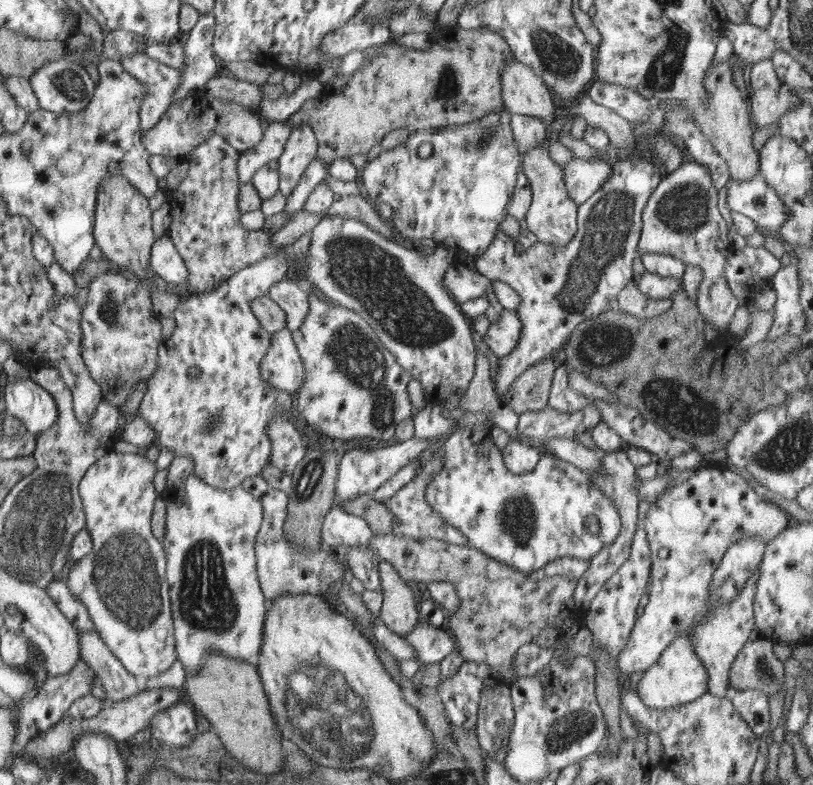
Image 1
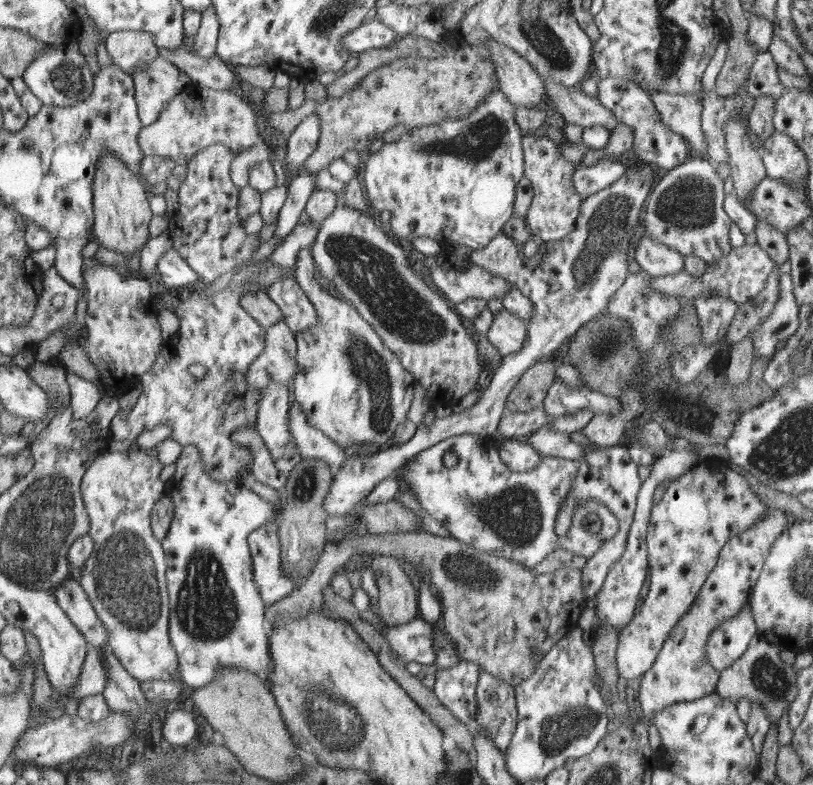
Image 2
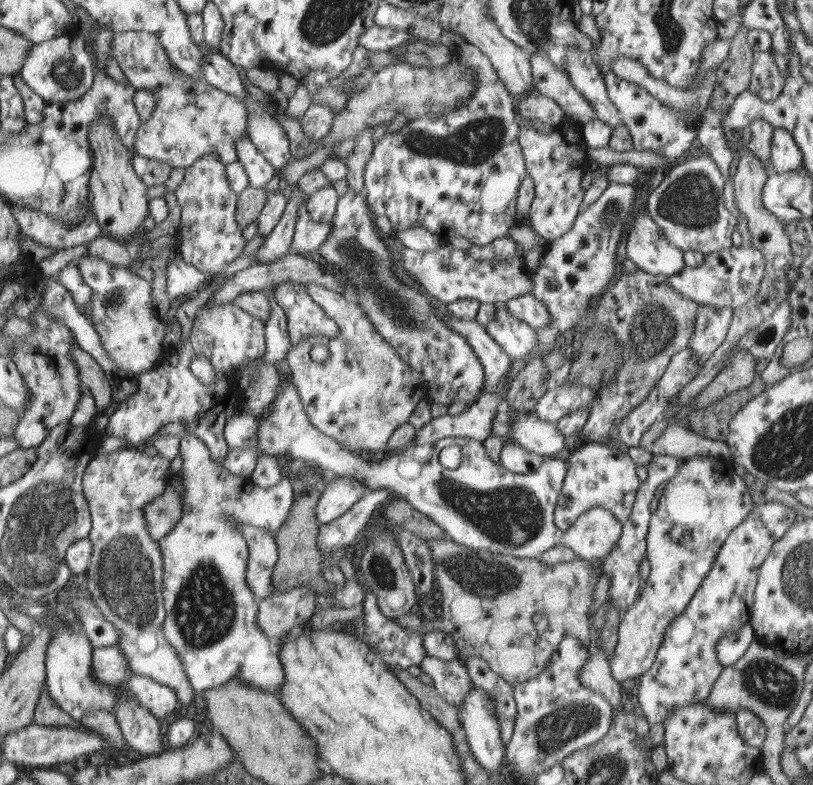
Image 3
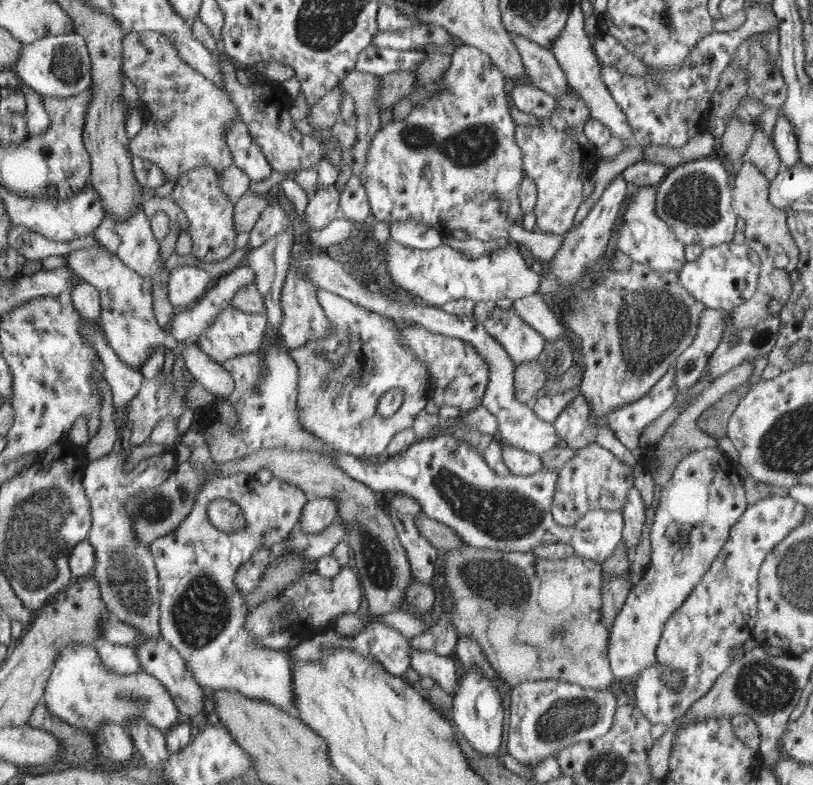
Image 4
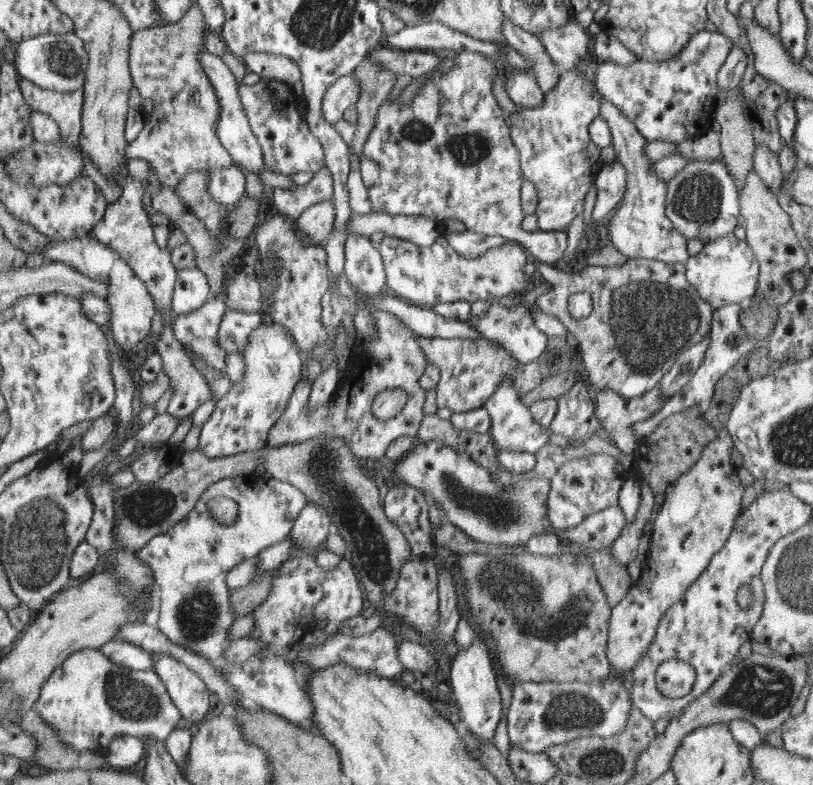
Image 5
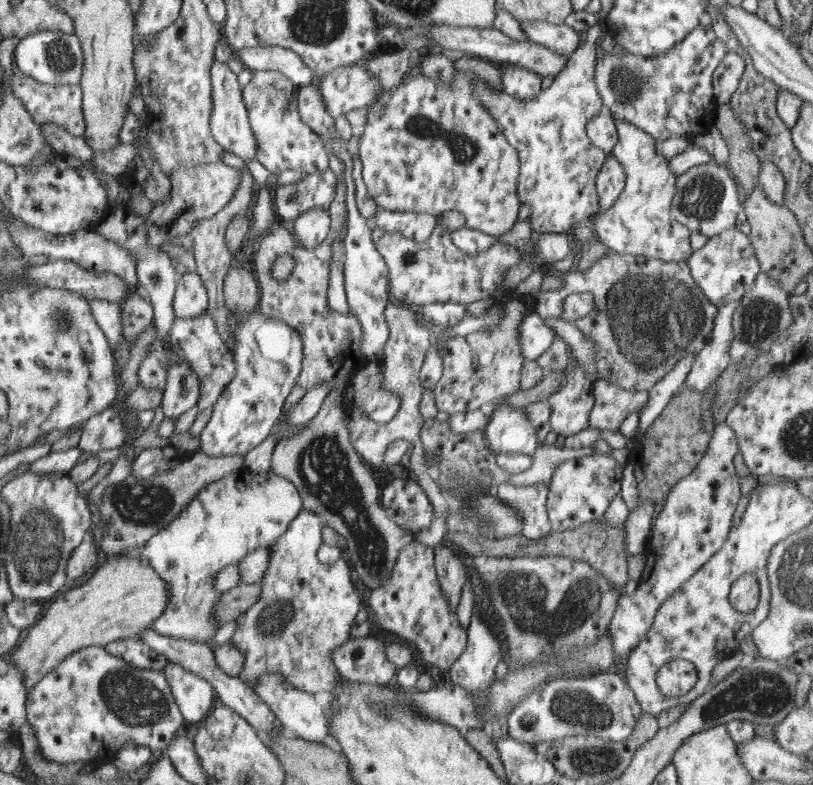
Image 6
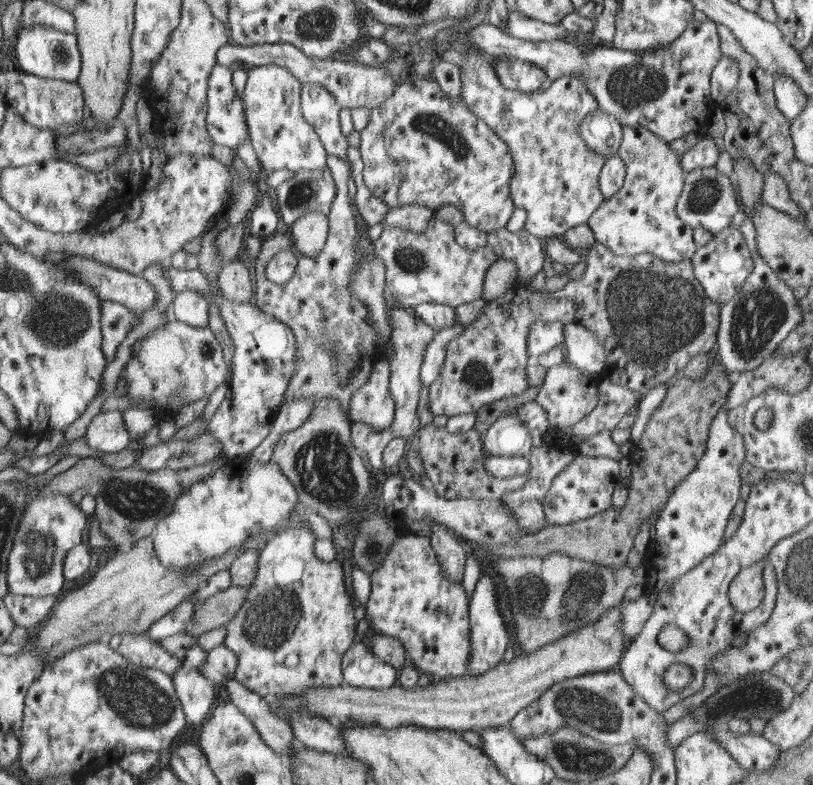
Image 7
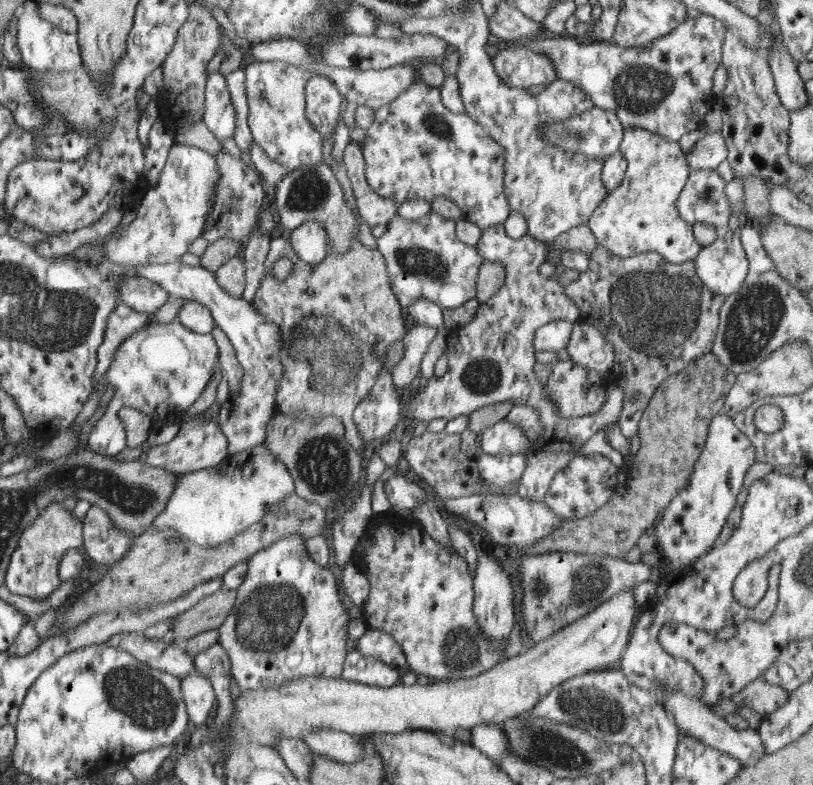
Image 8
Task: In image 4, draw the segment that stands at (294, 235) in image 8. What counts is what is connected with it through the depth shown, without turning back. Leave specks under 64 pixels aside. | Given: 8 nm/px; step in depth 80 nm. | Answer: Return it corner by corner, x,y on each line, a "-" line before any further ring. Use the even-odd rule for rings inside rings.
335,185
326,187
324,190
318,190
312,196
305,208
305,221
313,229
322,229
336,219
336,212
340,212
340,194

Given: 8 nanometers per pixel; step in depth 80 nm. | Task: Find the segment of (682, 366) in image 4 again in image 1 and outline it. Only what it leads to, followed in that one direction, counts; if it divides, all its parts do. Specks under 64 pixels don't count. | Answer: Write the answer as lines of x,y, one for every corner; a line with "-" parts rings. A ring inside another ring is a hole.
687,159
677,170
667,173
643,208
642,255
658,253
670,255
684,265
702,269
702,282
697,291
696,304
700,314
719,330
727,330
741,305
724,278
726,258
733,248
728,239
728,226
718,209
719,190
712,183
708,168

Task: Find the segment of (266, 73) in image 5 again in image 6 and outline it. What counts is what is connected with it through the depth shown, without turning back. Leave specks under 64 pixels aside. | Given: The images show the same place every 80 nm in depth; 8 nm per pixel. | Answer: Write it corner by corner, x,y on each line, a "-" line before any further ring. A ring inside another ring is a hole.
226,40
217,42
216,60
228,62
230,56
239,58
245,68
256,70
273,70
284,74
290,82
299,86
311,84
317,74
305,63
304,59
289,48
283,46
258,46
236,51

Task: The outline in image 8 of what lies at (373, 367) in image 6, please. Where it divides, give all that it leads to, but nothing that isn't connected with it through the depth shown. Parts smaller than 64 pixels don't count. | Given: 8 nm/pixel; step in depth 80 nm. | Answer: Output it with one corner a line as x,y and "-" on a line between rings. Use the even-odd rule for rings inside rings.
503,224
489,226
482,230
476,250
482,254
482,258
486,258
486,262
500,261
504,266
506,280
502,288
490,300
479,303
472,322
452,330
445,350
447,372
441,378
433,375
424,391
418,391
415,387
415,394
402,401
397,396
391,371
387,367
386,370
380,369
373,388
360,399
361,404
354,413
359,434
371,444
376,440
385,441
402,420
410,420
409,426
420,421
430,422
434,418
452,420
484,406
510,402
512,406
530,406
541,416
543,433
533,442
532,449
577,456
582,451
581,446
593,434
604,429
607,423
618,421
625,404
625,392
618,383
611,381
609,401
602,411
593,415
561,418
557,414
557,404
552,403
545,394
544,382
537,378
534,368
538,360
533,338
537,330
549,322
560,319
576,322
581,316
580,307
565,294
564,285
560,285
555,276
543,277
539,274
540,265
550,258
548,244
531,234
513,239
505,233

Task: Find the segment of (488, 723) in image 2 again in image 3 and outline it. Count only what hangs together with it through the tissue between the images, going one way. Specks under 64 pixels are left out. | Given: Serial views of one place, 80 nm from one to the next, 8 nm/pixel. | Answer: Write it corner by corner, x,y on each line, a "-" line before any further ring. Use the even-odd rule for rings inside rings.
468,654
460,658
466,665
473,686
481,688
493,699
495,717
501,726
502,743
508,746
517,719
517,706
513,697
514,686
494,673
482,657
470,657

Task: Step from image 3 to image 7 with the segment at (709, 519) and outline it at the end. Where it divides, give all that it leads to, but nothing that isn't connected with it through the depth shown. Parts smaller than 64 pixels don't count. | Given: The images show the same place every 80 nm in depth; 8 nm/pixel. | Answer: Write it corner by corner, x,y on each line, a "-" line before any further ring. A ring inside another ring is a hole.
722,408
711,422
705,453
696,468
672,488
673,493
654,524
648,562
643,562
648,578
642,598
636,599
636,602
624,600
621,603
622,633
627,646
644,629
650,613
654,611
657,592
667,583
696,568
708,555
720,548
728,518
740,498
740,466
745,456
742,435
728,422
727,410

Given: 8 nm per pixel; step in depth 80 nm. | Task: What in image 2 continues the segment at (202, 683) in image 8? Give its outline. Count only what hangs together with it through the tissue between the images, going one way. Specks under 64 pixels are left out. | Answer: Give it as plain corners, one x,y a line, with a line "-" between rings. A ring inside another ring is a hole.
138,448
126,452
107,451
89,466
81,481
81,493
91,518
92,526
88,535
93,540
93,551
81,569
77,582
88,596
96,617
108,631
108,648
128,674
139,682
176,680
182,683
180,660
169,636
169,589
165,577
168,556
152,529
152,506
164,494
160,470
162,466
156,457

